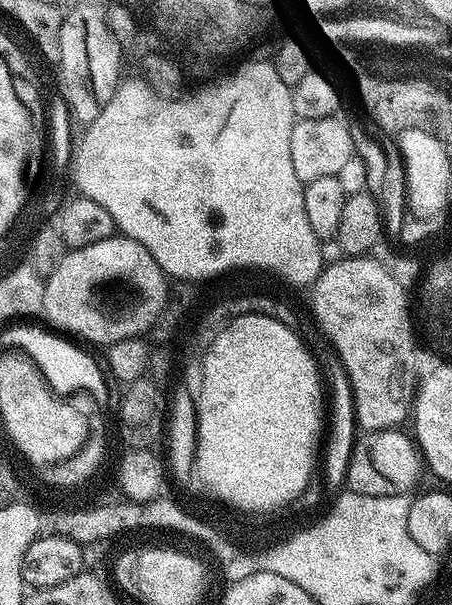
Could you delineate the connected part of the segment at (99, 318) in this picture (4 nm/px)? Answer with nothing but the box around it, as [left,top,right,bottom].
[42,235,169,347]

